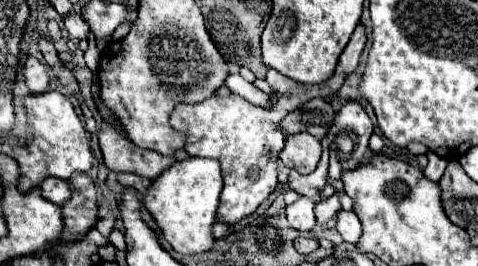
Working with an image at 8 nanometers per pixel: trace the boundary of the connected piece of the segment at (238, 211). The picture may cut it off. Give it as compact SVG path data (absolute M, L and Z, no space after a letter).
M358 25L356 31L352 33L350 43L340 55L336 73L326 83L320 83L320 85L304 85L294 79L288 79L286 75L274 69L268 69L266 81L274 89L274 95L270 95L270 103L272 103L270 107L258 107L236 93L230 93L228 97L212 95L194 105L178 103L174 107L170 115L170 123L176 129L188 133L186 151L194 157L218 159L222 165L224 189L222 189L220 207L218 207L220 221L236 223L242 217L254 213L258 205L272 195L272 191L278 185L278 155L284 149L284 141L286 141L280 121L294 109L302 107L302 103L314 97L330 97L338 93L346 77L354 73L364 45L366 45L366 33L364 33L364 27Z

